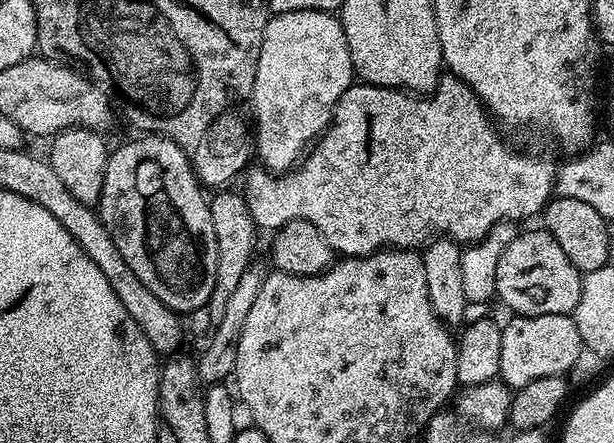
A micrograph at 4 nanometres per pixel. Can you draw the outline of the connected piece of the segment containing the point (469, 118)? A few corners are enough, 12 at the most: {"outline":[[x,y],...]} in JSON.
{"outline":[[450,72],[352,84],[295,169],[251,186],[336,255],[480,242],[536,217],[518,154]]}

